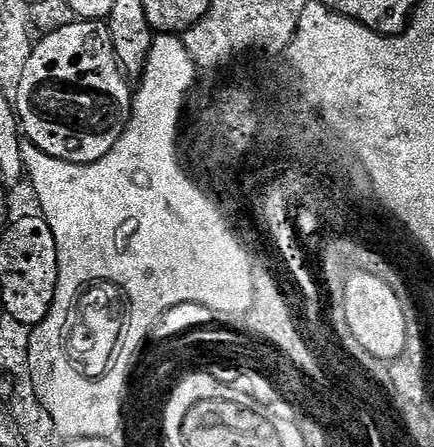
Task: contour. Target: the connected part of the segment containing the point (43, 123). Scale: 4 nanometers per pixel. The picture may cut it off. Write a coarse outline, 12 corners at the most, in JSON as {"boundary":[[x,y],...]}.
{"boundary":[[103,20],[42,35],[21,130],[57,160],[101,160],[133,86]]}

